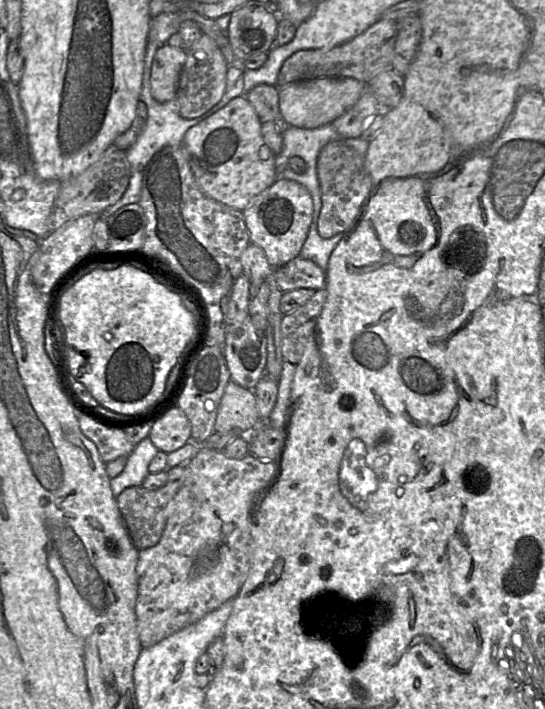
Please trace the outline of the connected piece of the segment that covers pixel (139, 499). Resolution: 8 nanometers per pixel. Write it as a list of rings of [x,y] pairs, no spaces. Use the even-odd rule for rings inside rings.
[[[184,465],[167,468],[167,482],[155,490],[147,490],[141,486],[125,489],[118,497],[116,503],[120,516],[132,540],[133,545],[140,551],[155,546],[163,533],[167,514],[167,504],[178,493],[184,482]]]

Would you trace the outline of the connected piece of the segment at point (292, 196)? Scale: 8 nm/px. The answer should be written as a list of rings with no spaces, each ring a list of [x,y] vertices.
[[[278,178],[243,211],[243,216],[251,243],[264,251],[273,268],[278,268],[300,256],[313,220],[313,201],[304,185]]]

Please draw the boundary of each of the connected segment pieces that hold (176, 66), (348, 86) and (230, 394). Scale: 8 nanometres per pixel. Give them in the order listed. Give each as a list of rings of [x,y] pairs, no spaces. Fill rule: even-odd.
[[[163,44],[157,51],[151,70],[150,85],[153,98],[165,103],[177,95],[180,74],[187,59],[187,52]]]
[[[317,78],[289,83],[279,88],[281,117],[290,126],[315,129],[331,124],[356,104],[366,84],[353,78]]]
[[[230,380],[218,407],[214,432],[240,431],[248,434],[260,422],[254,391]]]

